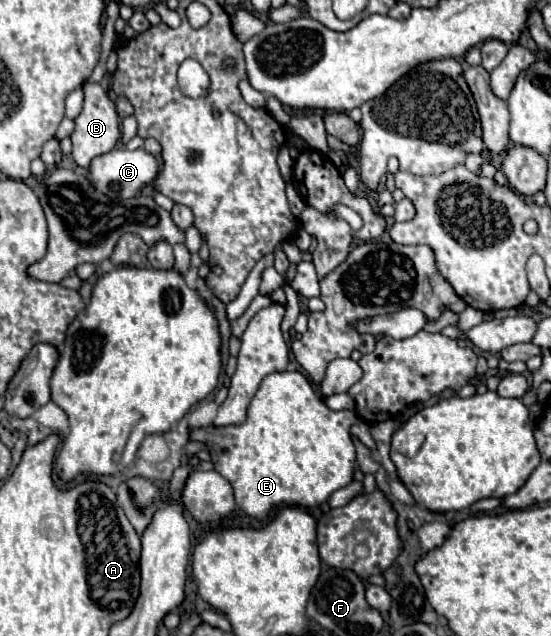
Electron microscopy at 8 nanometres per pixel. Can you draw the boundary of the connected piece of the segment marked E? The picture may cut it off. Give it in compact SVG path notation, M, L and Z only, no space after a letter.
M275 372L267 376L257 390L251 406L247 410L247 420L239 426L225 428L203 428L193 434L193 438L203 440L213 456L215 470L229 480L235 490L237 506L257 518L265 520L271 510L283 506L315 508L329 500L329 496L353 482L355 468L355 446L349 434L349 428L357 422L355 410L329 410L325 402L313 392L311 384L301 372Z

